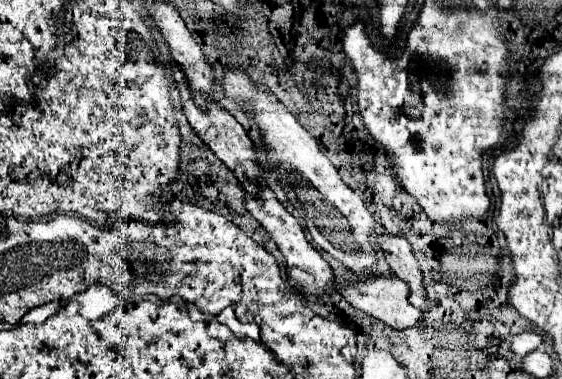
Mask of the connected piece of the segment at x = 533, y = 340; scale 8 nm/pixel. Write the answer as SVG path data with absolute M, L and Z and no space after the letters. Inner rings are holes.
M522 332L518 336L512 338L512 352L516 352L518 356L526 356L528 352L534 352L538 348L544 348L546 346L546 338L542 334L536 334L536 332Z

